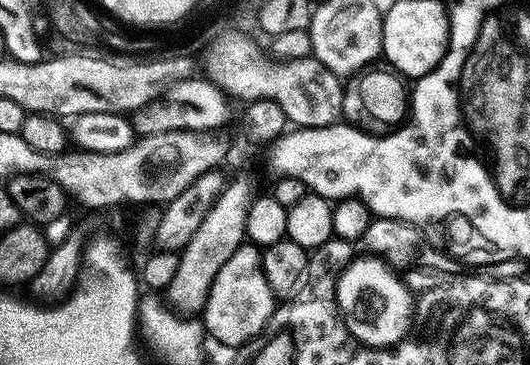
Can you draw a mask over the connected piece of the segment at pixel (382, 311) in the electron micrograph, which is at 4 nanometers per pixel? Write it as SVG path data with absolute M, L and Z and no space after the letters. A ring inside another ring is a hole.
M377 256L352 259L336 277L336 307L346 328L360 345L370 349L386 349L408 335L414 315L414 297L396 277L394 269Z

